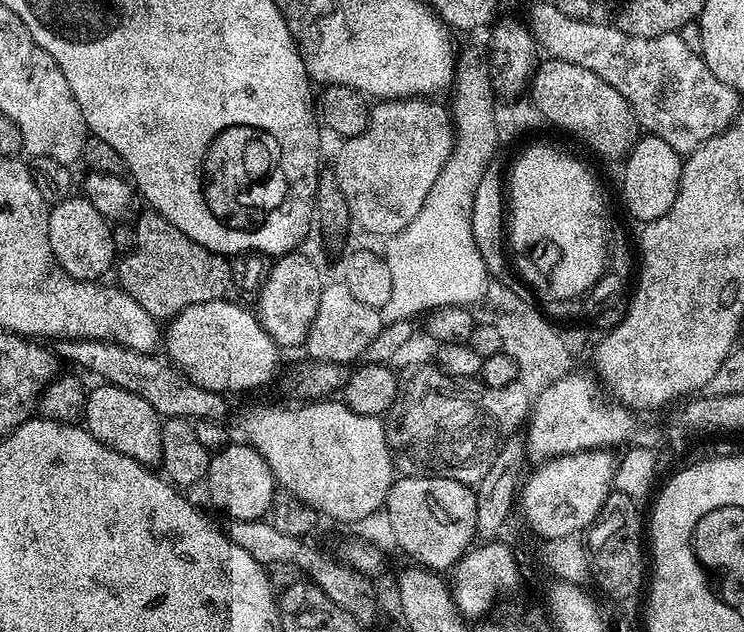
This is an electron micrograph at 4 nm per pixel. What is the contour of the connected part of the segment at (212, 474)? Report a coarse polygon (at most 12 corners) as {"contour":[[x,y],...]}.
{"contour":[[247,442],[209,459],[208,496],[231,520],[261,520],[278,485]]}

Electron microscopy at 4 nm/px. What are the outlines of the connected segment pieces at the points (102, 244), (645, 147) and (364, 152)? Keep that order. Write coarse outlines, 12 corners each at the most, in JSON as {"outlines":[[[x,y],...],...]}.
{"outlines":[[[83,194],[51,205],[54,258],[79,280],[113,271],[113,225]],[[644,134],[624,164],[624,204],[662,218],[680,193],[681,153]],[[432,98],[381,100],[334,173],[351,223],[396,236],[452,153]]]}

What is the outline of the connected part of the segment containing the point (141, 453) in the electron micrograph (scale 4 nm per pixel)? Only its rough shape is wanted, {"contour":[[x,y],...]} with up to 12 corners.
{"contour":[[101,383],[83,427],[143,466],[162,458],[162,417],[138,394]]}

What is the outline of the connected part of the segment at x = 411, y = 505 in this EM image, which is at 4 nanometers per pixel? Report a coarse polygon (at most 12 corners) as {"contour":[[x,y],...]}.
{"contour":[[400,476],[386,501],[397,546],[455,568],[477,539],[475,491]]}

